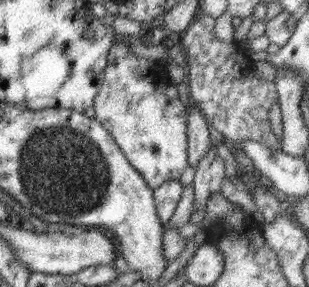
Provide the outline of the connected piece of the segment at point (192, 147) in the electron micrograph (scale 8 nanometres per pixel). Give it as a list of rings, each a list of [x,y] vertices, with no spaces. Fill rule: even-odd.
[[[197,107],[188,113],[188,165],[196,165],[212,147],[214,132],[211,125]]]

